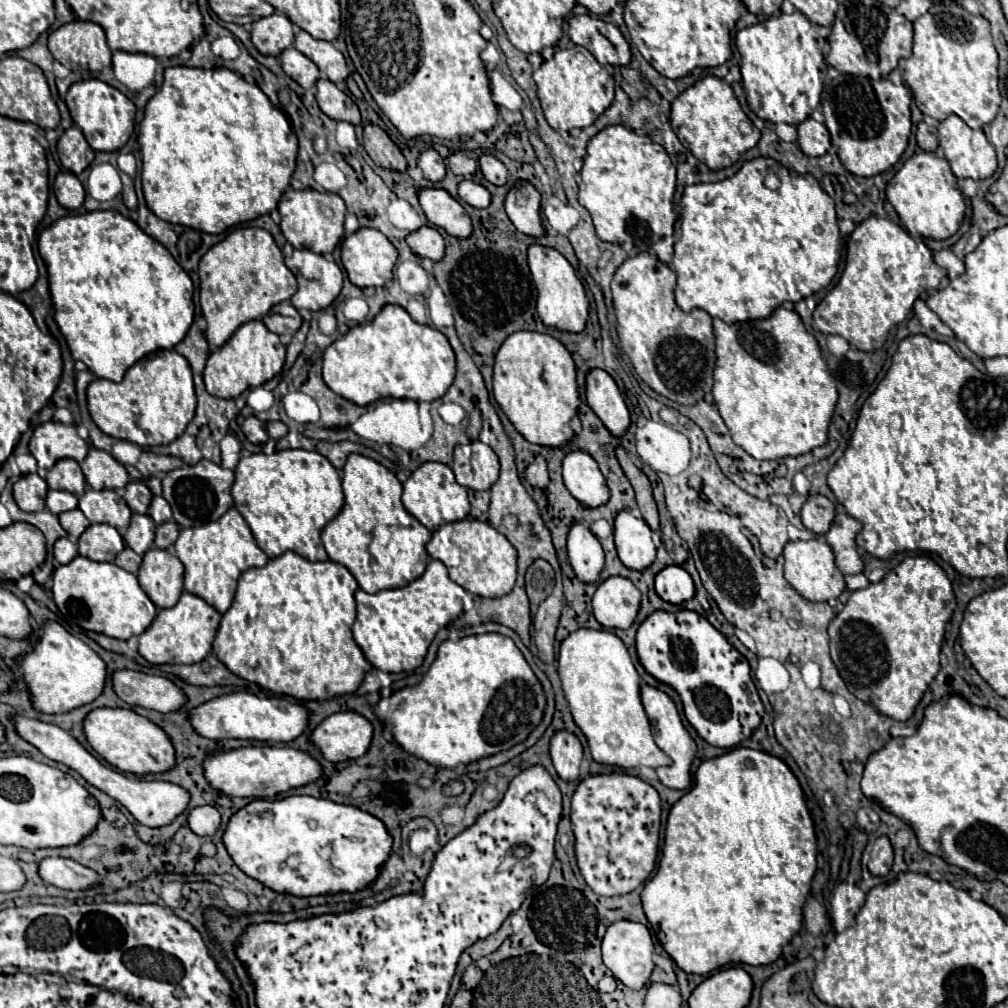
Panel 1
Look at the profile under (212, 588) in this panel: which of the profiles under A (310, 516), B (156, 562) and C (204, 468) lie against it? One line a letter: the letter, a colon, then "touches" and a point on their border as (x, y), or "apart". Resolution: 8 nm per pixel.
A: touches (251, 532)
B: touches (183, 567)
C: touches (207, 522)

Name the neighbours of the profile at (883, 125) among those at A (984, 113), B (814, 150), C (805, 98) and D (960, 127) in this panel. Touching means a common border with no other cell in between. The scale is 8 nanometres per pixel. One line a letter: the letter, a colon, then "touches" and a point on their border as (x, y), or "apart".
A: touches (909, 89)
B: touches (828, 132)
C: touches (822, 92)
D: apart

